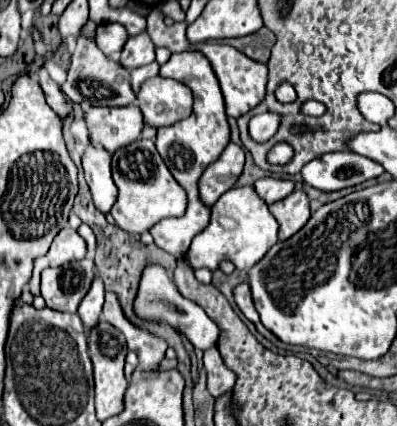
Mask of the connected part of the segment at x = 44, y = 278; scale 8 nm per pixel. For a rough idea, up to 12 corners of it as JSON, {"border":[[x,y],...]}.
{"border":[[73,260],[41,274],[51,310],[77,312],[91,288],[95,264]]}

